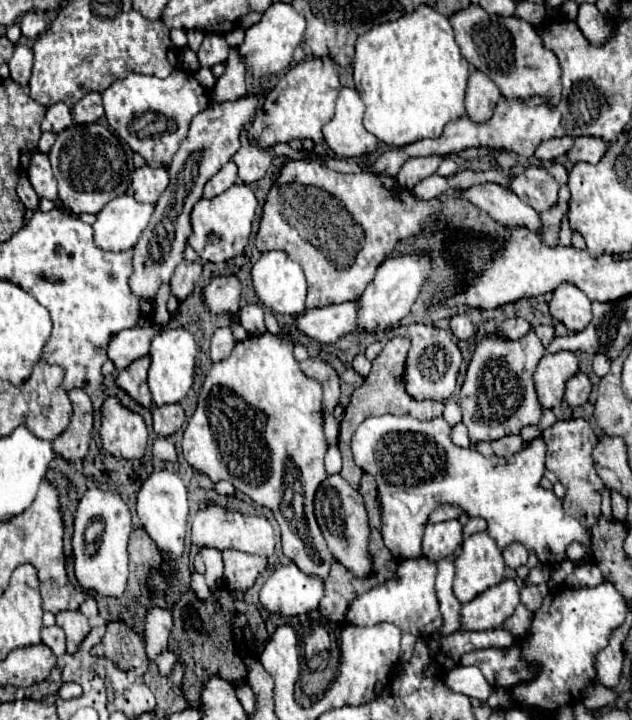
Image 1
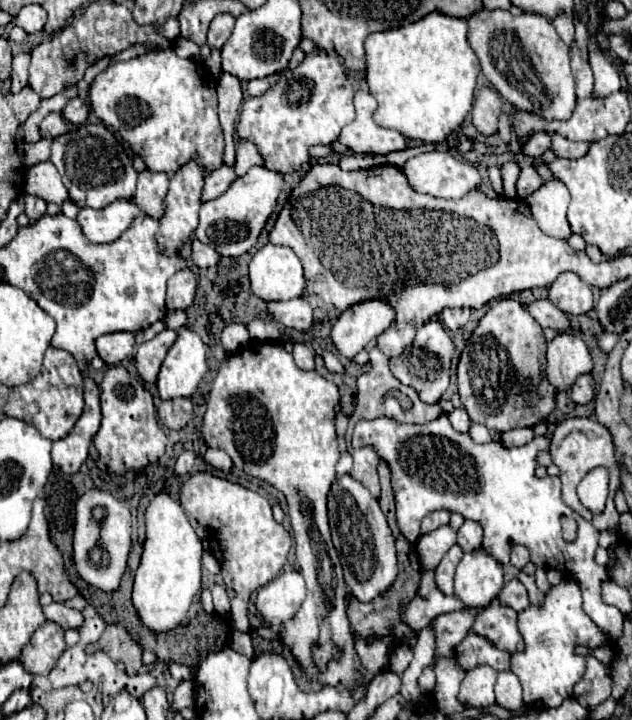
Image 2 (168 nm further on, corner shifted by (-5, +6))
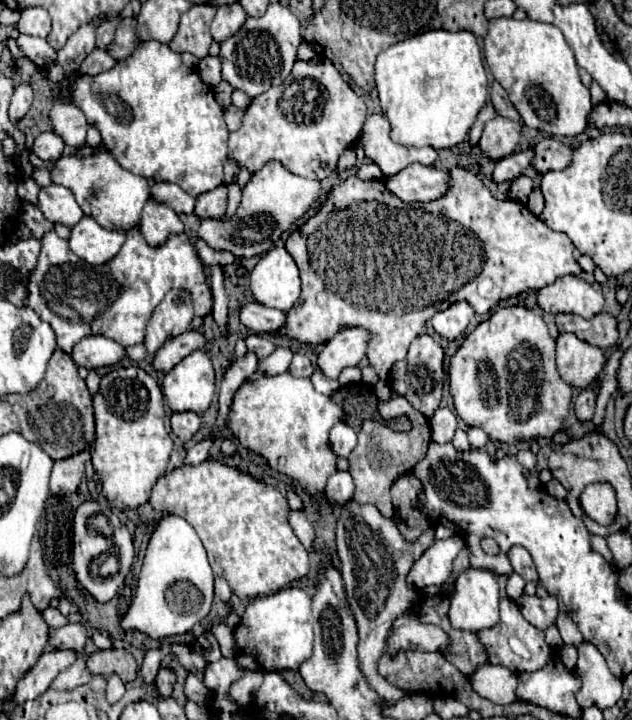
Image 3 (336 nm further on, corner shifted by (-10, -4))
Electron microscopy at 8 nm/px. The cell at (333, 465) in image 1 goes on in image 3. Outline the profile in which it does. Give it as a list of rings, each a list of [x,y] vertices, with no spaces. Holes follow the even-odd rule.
[[[337,470],[335,474],[329,476],[325,494],[327,494],[327,500],[331,506],[347,504],[353,498],[353,492],[355,492],[355,484],[347,470]]]

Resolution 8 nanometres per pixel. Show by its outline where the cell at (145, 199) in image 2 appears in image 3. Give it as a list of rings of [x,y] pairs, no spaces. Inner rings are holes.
[[[149,198],[149,202],[143,208],[143,218],[141,218],[139,230],[141,230],[143,238],[147,240],[147,244],[157,248],[159,244],[165,244],[169,236],[181,234],[183,222],[179,220],[179,216],[173,208]]]

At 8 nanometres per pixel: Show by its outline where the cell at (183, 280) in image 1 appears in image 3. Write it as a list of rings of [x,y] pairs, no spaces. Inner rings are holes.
[[[169,290],[147,322],[147,332],[143,340],[147,354],[153,356],[169,338],[191,330],[193,316],[195,312],[191,296],[185,290]]]

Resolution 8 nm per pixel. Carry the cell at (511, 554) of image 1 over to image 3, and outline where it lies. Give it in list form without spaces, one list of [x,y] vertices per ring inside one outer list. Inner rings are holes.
[[[513,546],[509,550],[509,560],[511,560],[511,566],[513,570],[525,580],[525,582],[537,582],[537,568],[533,564],[533,558],[531,554],[523,548],[523,546]]]

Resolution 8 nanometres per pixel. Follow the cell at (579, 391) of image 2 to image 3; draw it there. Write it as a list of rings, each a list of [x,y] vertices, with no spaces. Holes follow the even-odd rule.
[[[585,388],[575,400],[575,416],[581,422],[585,422],[585,420],[591,420],[593,410],[595,410],[595,392],[591,388]]]

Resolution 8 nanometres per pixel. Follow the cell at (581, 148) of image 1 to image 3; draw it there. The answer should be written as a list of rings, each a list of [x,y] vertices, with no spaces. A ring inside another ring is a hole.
[[[545,138],[533,146],[535,156],[531,160],[531,166],[539,172],[551,172],[551,170],[565,170],[571,162],[573,148],[561,144],[557,138]]]

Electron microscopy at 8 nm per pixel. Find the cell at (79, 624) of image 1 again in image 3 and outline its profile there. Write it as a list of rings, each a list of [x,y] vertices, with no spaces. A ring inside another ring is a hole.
[[[47,608],[47,610],[43,610],[43,616],[47,618],[45,622],[49,624],[49,628],[61,628],[61,626],[65,626],[67,624],[67,618],[65,616],[61,616],[61,612],[57,610],[57,608]]]

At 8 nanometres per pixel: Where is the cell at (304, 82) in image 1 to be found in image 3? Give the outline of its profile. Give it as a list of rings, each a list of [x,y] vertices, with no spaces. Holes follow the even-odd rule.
[[[297,60],[283,84],[251,100],[239,130],[229,132],[227,156],[251,174],[261,170],[269,160],[279,160],[293,174],[325,180],[337,168],[343,150],[355,146],[359,140],[365,118],[365,102],[329,60],[319,64]]]

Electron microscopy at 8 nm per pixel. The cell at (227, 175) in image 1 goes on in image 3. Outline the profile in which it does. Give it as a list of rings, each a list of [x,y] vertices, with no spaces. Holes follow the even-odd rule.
[[[221,184],[213,188],[211,192],[203,192],[203,196],[197,196],[195,202],[195,214],[203,218],[223,218],[227,206],[227,186]]]

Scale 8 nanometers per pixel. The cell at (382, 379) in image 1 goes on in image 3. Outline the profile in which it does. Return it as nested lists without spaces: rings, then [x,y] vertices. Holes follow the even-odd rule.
[[[393,392],[393,398],[387,402],[379,402],[379,414],[383,418],[401,418],[407,416],[411,420],[411,430],[409,432],[393,432],[389,430],[385,424],[381,422],[373,422],[373,420],[365,420],[361,426],[359,442],[353,448],[353,452],[349,454],[349,472],[355,480],[355,496],[353,500],[357,504],[373,504],[377,506],[377,510],[391,518],[393,516],[393,504],[391,504],[391,484],[403,476],[403,474],[411,474],[415,464],[419,464],[419,460],[427,454],[427,446],[431,442],[431,430],[429,430],[429,422],[423,414],[419,414],[403,396]]]

